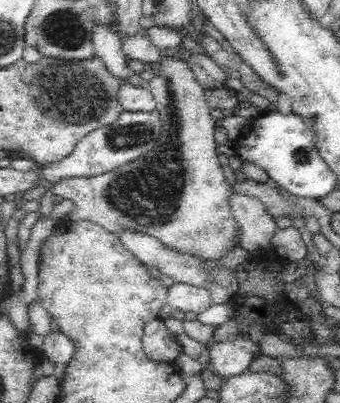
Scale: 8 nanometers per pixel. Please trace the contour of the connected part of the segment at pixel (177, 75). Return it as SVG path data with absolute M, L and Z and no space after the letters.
M163 59L155 77L146 87L156 99L156 110L162 123L161 137L153 151L101 175L62 179L51 187L53 195L61 195L75 204L73 212L68 215L73 222L90 221L113 233L119 230L141 232L178 252L205 260L220 259L240 247L240 225L228 202L233 192L225 182L213 139L218 122L209 114L210 107L203 97L203 87L194 72L190 71L188 63L179 59Z

